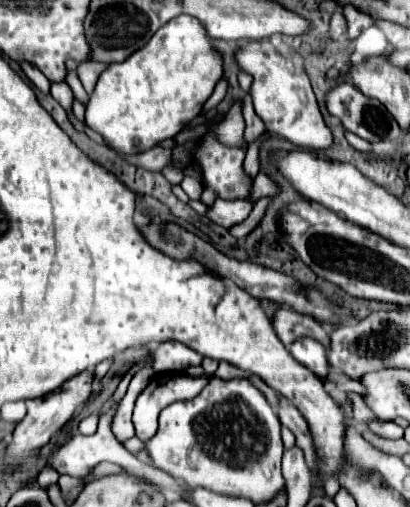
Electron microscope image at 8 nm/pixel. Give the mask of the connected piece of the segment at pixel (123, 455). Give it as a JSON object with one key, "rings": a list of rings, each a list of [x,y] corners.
{"rings":[[[116,407],[112,411],[108,411],[106,415],[100,417],[100,425],[98,425],[98,431],[90,437],[86,435],[80,435],[80,433],[74,433],[74,437],[70,441],[66,441],[62,447],[56,449],[56,453],[52,455],[52,461],[50,461],[50,467],[54,471],[58,471],[58,475],[72,475],[72,477],[86,477],[90,473],[90,469],[102,461],[110,461],[110,463],[118,463],[124,471],[132,473],[132,475],[140,475],[140,477],[146,477],[150,479],[152,475],[156,475],[158,471],[156,469],[150,469],[146,467],[144,463],[140,463],[130,451],[126,451],[126,447],[122,443],[116,441],[112,429],[110,429],[110,423],[112,423],[112,417],[116,413]]]}

